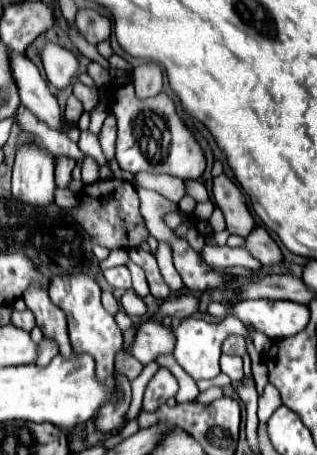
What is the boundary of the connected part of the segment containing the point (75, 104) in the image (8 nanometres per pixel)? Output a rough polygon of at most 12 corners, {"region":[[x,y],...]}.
{"region":[[71,95],[67,99],[65,119],[79,121],[83,113],[81,101]]}

